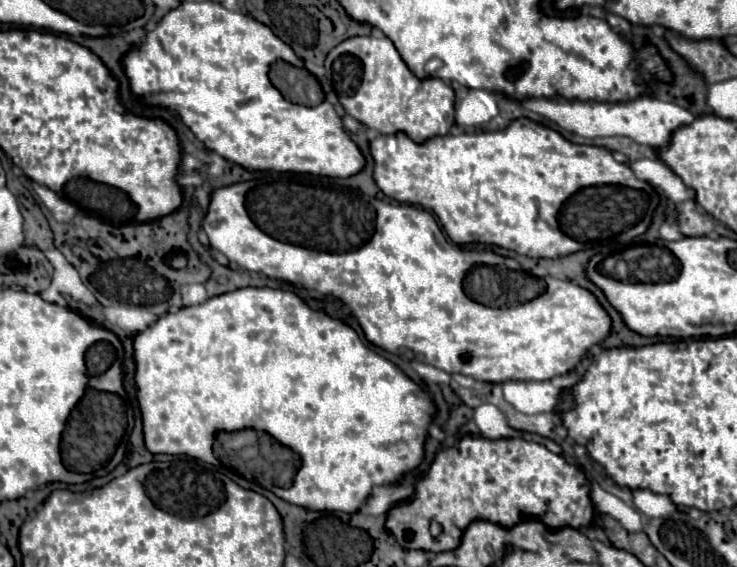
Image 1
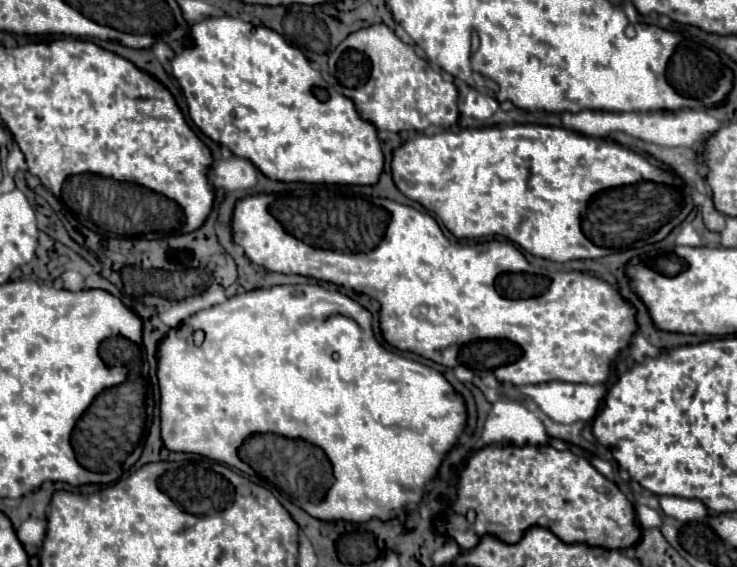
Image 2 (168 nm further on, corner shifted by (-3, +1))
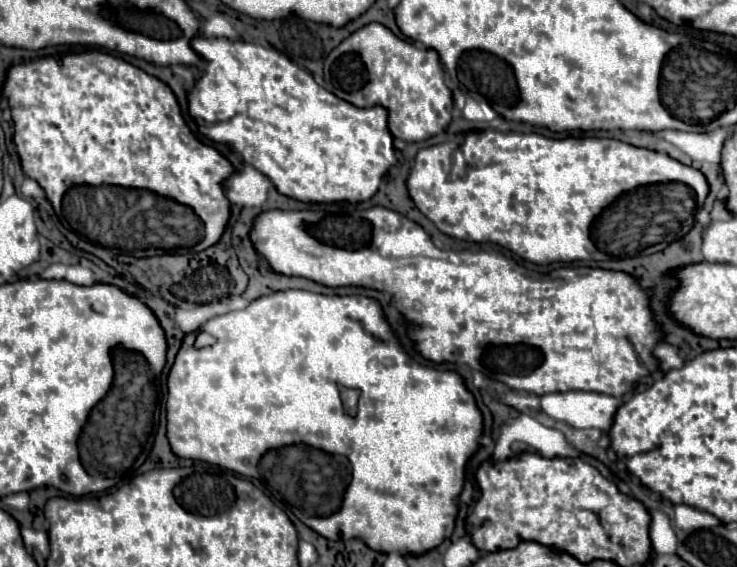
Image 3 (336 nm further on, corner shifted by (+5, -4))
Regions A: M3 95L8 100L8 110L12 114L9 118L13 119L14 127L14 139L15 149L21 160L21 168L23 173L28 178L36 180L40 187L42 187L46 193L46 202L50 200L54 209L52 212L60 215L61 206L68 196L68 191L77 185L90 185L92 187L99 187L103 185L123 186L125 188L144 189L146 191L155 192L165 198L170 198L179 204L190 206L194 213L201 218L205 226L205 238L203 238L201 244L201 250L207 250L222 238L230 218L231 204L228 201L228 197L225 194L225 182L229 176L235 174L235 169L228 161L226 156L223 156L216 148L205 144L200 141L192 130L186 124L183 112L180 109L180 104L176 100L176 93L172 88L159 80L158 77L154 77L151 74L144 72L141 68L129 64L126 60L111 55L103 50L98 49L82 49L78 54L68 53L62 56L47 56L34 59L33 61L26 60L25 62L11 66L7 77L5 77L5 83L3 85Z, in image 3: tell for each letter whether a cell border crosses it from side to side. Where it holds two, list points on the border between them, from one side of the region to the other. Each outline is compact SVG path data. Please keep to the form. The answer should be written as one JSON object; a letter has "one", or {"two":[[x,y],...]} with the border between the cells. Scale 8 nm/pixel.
{"A":"one"}

